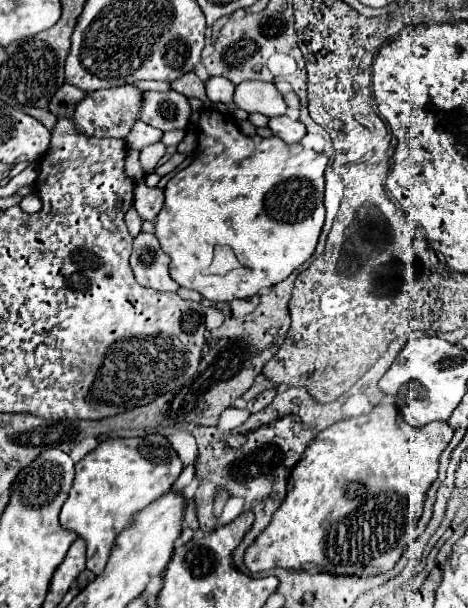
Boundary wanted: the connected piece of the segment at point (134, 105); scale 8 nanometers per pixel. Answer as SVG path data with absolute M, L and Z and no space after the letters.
M135 84L89 92L85 100L75 108L73 120L81 134L99 136L99 138L125 138L133 128L133 124L139 120L141 100L143 100L143 92Z

